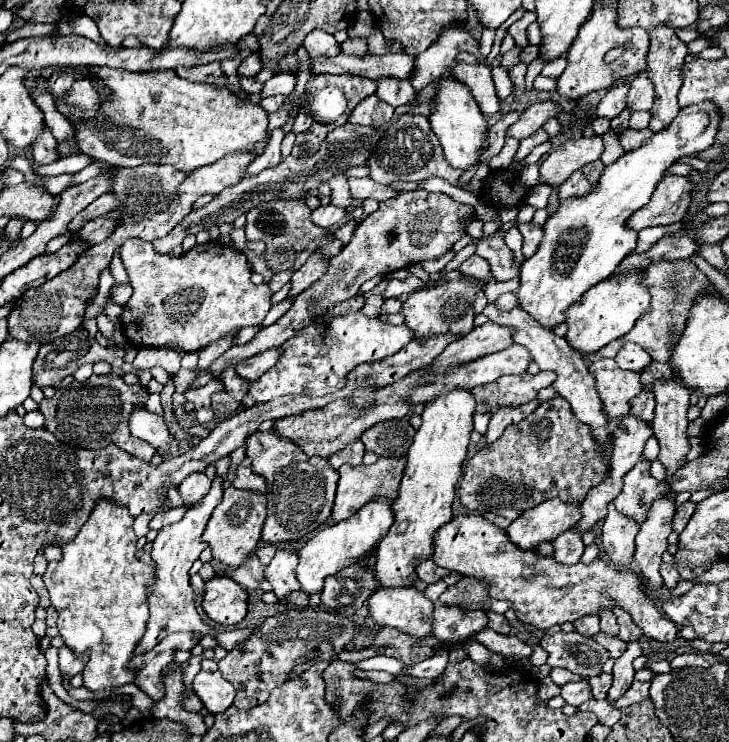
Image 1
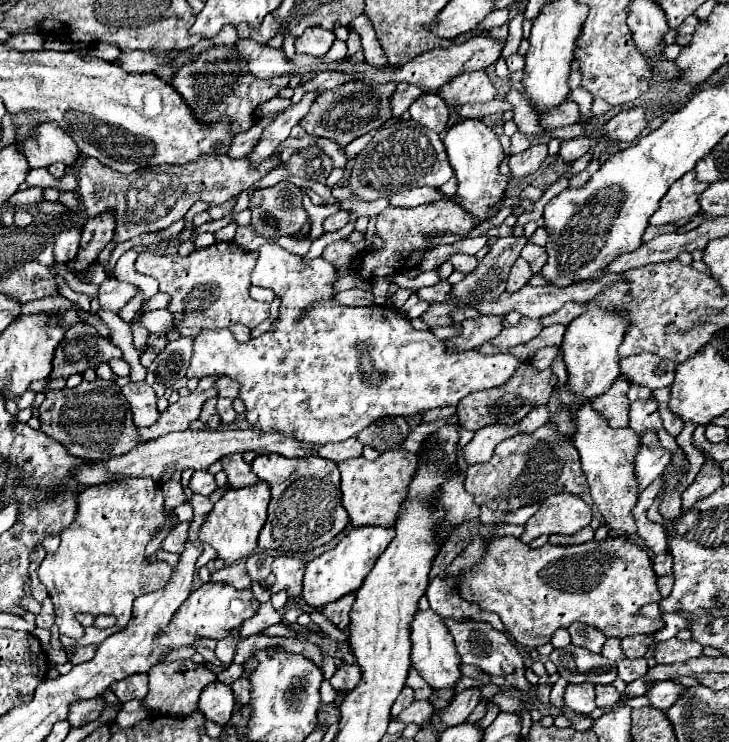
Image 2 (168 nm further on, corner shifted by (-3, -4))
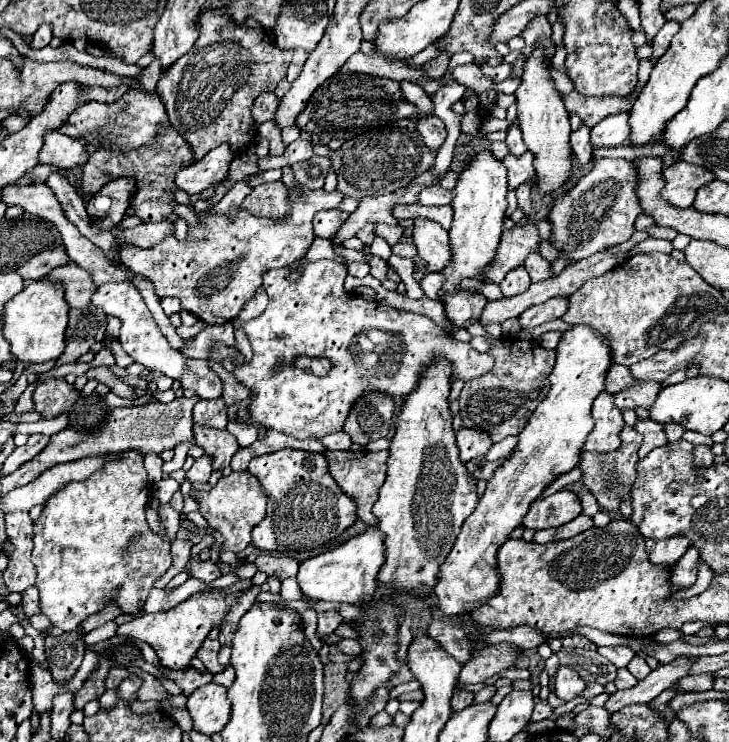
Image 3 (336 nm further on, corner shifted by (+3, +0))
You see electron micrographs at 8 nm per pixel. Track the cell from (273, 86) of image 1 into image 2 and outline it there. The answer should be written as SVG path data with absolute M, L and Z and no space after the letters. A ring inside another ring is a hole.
M324 71L324 73L318 73L314 81L306 83L304 89L306 91L312 91L312 89L320 89L320 91L326 91L326 89L336 89L340 85L344 85L346 81L350 81L350 77L346 73L336 73L336 71Z

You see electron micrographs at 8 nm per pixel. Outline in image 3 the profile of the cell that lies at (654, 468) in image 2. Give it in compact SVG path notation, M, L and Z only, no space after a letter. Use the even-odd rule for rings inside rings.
M646 419L646 421L638 421L634 429L636 429L638 433L644 435L642 447L640 447L640 451L638 451L638 457L640 457L640 459L644 459L652 449L656 449L656 447L664 447L664 445L668 443L666 433L664 433L664 429L662 429L660 423L654 423L654 421Z

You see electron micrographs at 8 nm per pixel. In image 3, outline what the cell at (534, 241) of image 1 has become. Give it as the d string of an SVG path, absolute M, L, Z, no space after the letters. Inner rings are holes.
M530 253L524 261L524 267L526 271L530 273L532 281L544 281L548 277L552 277L550 273L550 263L540 255L540 253Z

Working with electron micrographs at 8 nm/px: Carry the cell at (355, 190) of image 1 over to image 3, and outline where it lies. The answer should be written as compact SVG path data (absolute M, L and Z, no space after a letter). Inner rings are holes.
M438 183L424 187L418 193L418 203L422 203L422 205L446 205L450 201L452 201L452 193L444 187L440 187Z

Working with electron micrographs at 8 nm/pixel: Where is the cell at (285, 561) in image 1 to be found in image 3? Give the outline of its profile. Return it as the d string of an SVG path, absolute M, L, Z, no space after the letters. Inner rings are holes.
M258 555L256 567L258 571L264 571L270 577L276 577L278 581L284 581L288 577L296 577L298 573L298 559L294 557L274 557L274 555Z

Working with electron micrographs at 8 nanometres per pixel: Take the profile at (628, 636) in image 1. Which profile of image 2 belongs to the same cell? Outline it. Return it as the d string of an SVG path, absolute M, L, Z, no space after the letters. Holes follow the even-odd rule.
M632 635L632 637L624 637L622 639L622 649L624 655L628 659L636 659L636 657L644 657L648 651L648 645L652 645L654 635Z

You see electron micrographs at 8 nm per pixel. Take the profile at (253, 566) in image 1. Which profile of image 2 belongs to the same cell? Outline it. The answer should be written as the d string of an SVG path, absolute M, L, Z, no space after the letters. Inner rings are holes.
M238 561L234 565L214 571L210 581L212 583L228 583L228 585L234 585L234 589L248 589L250 587L250 577L246 573L244 561Z

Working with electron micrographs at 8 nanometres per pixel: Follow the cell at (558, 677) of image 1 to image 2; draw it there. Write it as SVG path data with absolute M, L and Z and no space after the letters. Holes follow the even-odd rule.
M560 678L557 682L554 683L550 692L550 702L555 707L563 707L564 705L564 691L568 682L563 678Z

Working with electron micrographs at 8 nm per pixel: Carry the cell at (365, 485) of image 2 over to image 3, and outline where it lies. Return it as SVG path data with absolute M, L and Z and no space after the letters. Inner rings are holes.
M324 451L324 457L328 459L328 469L340 489L356 503L358 507L358 519L366 525L376 525L378 519L372 513L372 505L378 501L378 491L386 479L386 461L388 451Z

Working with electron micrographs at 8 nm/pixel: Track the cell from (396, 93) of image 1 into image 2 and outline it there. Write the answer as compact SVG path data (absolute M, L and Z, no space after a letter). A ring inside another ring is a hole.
M424 93L418 101L414 101L410 105L408 113L412 115L414 121L436 131L438 135L446 131L446 123L448 123L448 117L450 117L448 105L444 105L444 101L438 95L432 95L432 93Z

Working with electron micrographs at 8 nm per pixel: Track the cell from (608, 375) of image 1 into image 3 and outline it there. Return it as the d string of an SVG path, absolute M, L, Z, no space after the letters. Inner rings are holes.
M602 391L594 405L592 405L592 417L596 421L592 433L588 435L584 449L586 451L614 451L620 447L618 433L626 425L622 419L622 411L614 405L614 395Z

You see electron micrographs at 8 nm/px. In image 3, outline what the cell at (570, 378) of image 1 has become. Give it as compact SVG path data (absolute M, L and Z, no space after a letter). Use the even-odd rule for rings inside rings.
M626 425L620 431L622 445L616 451L610 453L594 453L594 451L582 451L580 453L580 471L582 471L582 483L584 487L596 497L600 509L606 509L608 513L616 513L620 509L620 499L630 493L634 479L636 479L636 463L638 463L638 449L642 445L642 435L630 425Z

